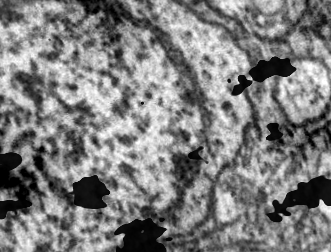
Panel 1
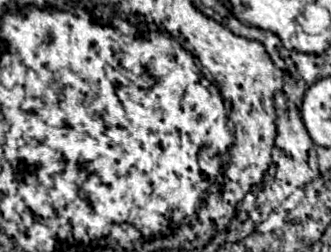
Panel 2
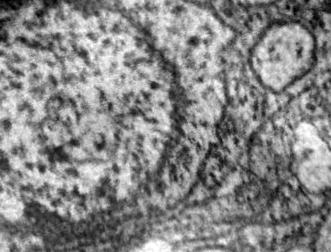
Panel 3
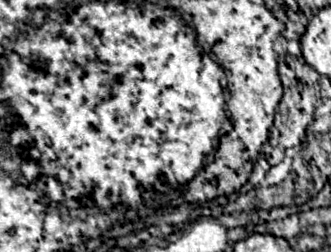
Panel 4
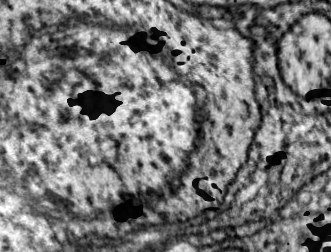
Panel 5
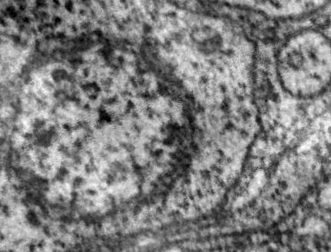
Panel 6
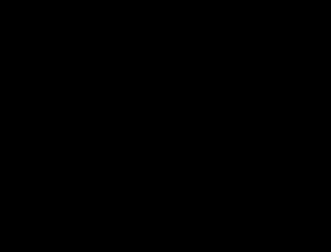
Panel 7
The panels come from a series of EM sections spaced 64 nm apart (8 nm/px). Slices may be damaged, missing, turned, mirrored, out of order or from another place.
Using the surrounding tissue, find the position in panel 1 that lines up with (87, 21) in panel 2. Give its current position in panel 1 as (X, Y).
(47, 20)

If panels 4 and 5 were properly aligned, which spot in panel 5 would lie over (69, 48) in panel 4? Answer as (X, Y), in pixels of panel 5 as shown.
(45, 62)

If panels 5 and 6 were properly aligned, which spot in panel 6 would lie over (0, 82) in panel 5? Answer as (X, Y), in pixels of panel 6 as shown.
(8, 93)

